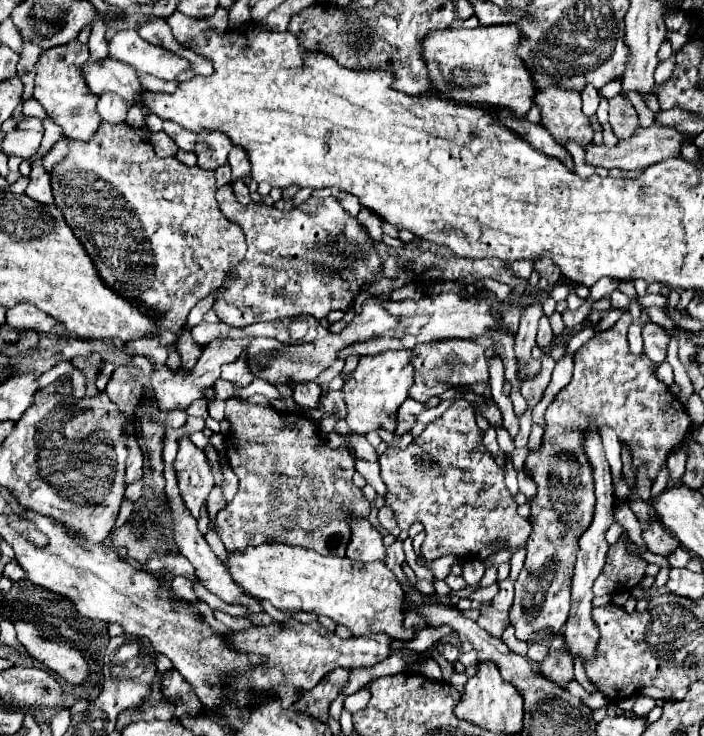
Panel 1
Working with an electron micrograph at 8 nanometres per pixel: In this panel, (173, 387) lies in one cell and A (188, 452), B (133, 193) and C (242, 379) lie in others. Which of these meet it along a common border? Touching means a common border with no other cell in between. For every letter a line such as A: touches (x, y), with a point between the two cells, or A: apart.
A: apart
B: touches (193, 365)
C: touches (229, 363)

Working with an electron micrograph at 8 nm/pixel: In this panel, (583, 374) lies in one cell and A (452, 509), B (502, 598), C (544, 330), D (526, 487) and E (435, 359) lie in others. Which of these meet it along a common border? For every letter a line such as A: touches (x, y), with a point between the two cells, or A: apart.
A: touches (529, 533)
B: touches (513, 597)
C: apart
D: touches (533, 482)
E: apart

